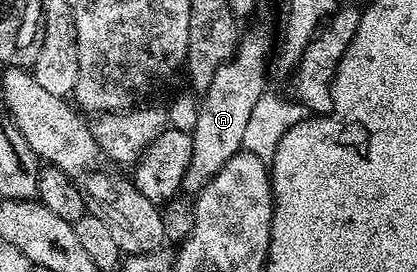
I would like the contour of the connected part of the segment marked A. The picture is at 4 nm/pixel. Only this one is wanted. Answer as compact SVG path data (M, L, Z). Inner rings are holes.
M264 32L246 33L239 39L232 60L216 70L208 89L199 101L193 138L192 158L183 176L181 191L196 196L235 153L243 149L245 127L251 118L252 109L266 91L266 66L272 56L274 44Z

